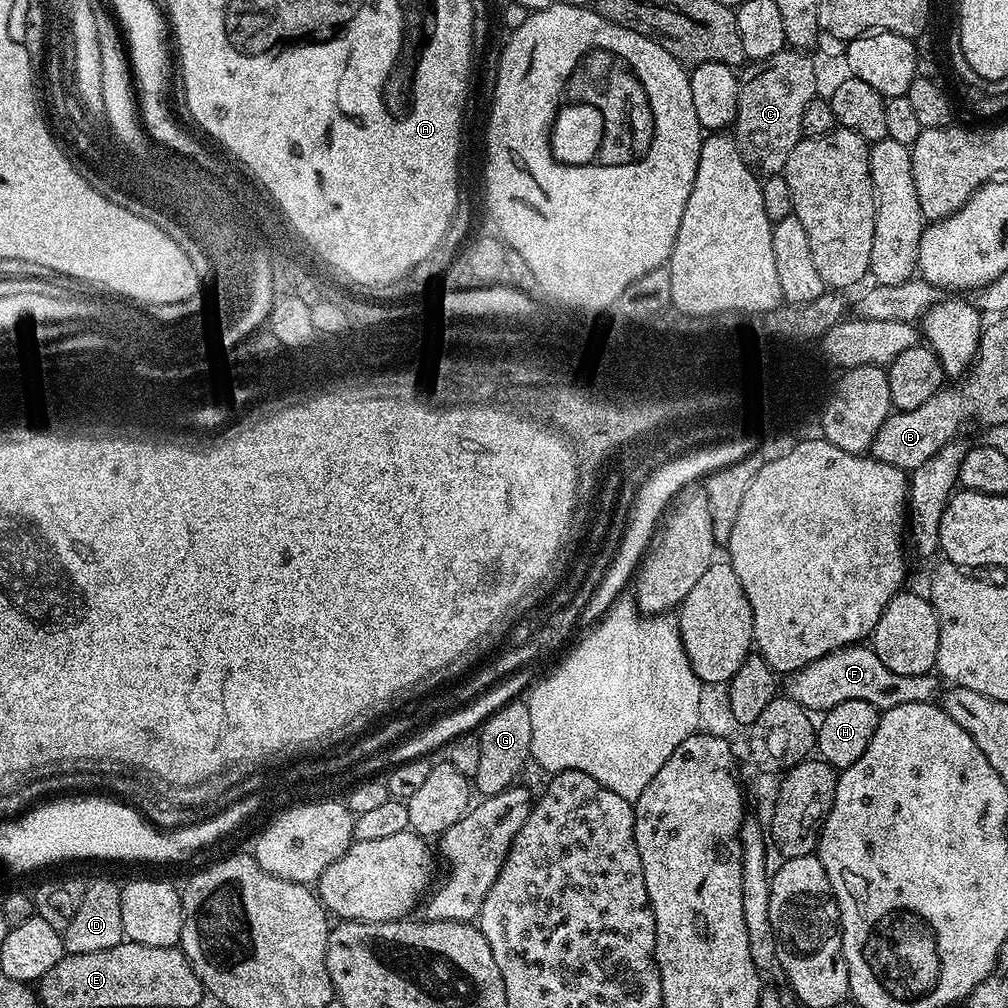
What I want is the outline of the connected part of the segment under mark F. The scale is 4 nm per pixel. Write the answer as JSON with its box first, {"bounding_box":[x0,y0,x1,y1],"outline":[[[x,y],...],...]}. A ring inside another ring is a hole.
{"bounding_box":[787,643,942,714],"outline":[[[863,643],[854,644],[846,648],[839,648],[822,658],[812,660],[802,666],[797,672],[787,673],[788,699],[798,702],[809,713],[823,714],[829,712],[834,706],[851,700],[870,702],[880,712],[890,710],[894,706],[906,706],[910,702],[923,704],[935,701],[941,695],[942,680],[939,675],[927,672],[926,674],[894,674],[874,654],[871,646]]]}

